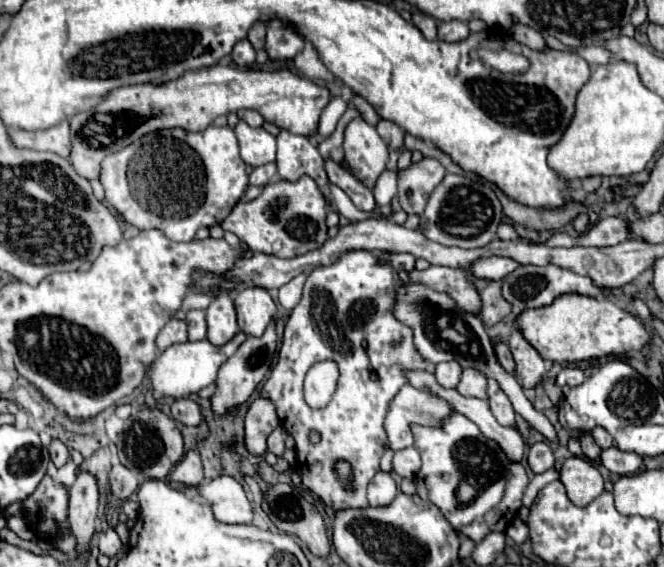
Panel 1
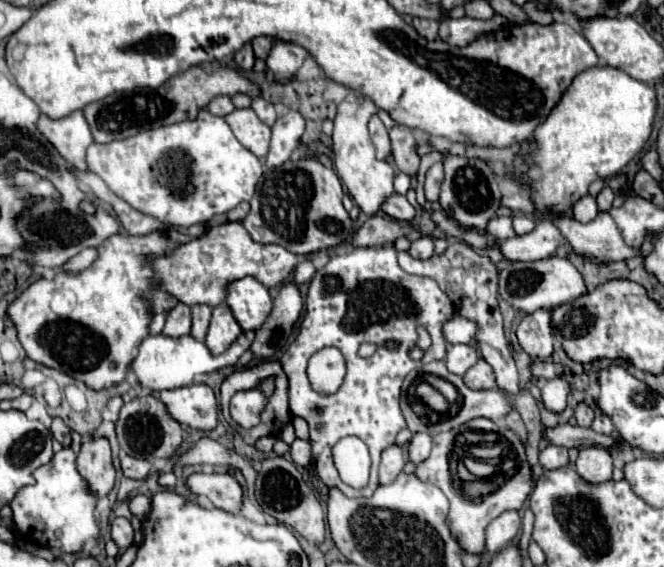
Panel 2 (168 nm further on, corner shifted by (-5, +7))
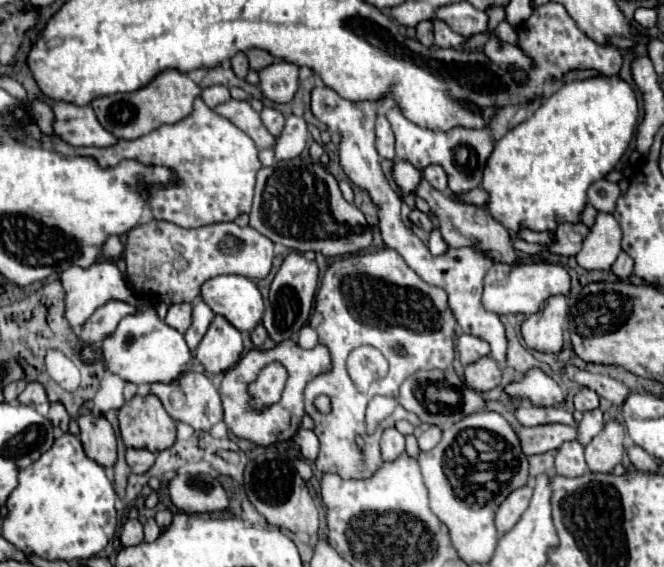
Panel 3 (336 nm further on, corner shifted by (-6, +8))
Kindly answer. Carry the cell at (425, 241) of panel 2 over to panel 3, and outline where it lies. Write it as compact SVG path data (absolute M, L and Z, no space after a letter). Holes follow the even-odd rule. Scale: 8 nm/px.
M433 228L433 230L429 232L427 248L429 248L429 252L433 252L435 256L437 256L437 254L443 254L443 252L447 250L447 244L443 242L443 238L441 238L441 234L439 234L439 230L437 230L437 228Z

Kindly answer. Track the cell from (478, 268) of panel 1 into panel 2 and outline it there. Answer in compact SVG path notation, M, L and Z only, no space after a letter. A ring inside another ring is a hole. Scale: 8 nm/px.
M542 219L532 233L502 241L500 251L510 261L536 261L550 257L564 243L566 237L558 231L558 227L550 219Z

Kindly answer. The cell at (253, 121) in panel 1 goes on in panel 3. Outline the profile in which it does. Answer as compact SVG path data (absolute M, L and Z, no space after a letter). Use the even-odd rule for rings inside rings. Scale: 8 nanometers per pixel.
M263 108L261 110L261 120L265 124L265 128L273 134L273 136L279 136L281 130L283 130L283 124L285 124L285 118L279 110L275 108Z

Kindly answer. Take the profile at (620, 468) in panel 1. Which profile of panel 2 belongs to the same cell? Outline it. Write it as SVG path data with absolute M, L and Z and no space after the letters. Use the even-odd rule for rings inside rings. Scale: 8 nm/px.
M556 425L556 427L544 427L542 437L550 445L562 445L562 447L588 447L588 445L600 445L600 447L614 447L616 439L596 433L592 429L584 429L578 425Z

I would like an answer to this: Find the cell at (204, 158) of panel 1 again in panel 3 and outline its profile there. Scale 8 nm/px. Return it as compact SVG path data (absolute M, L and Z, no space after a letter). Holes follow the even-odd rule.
M201 98L193 104L193 114L171 126L161 126L137 140L117 140L109 148L75 148L53 138L53 148L63 156L93 156L101 168L113 168L121 160L137 160L141 164L165 164L177 172L173 188L157 188L149 196L149 208L157 220L167 220L181 228L199 228L215 222L231 222L239 214L251 210L255 176L261 160L253 140L227 118L211 110Z

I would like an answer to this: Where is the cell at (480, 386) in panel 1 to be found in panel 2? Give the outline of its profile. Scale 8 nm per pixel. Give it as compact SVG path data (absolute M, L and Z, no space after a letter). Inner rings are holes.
M480 357L476 361L476 365L472 365L466 373L464 373L464 383L470 389L494 389L496 387L496 377L492 367Z

